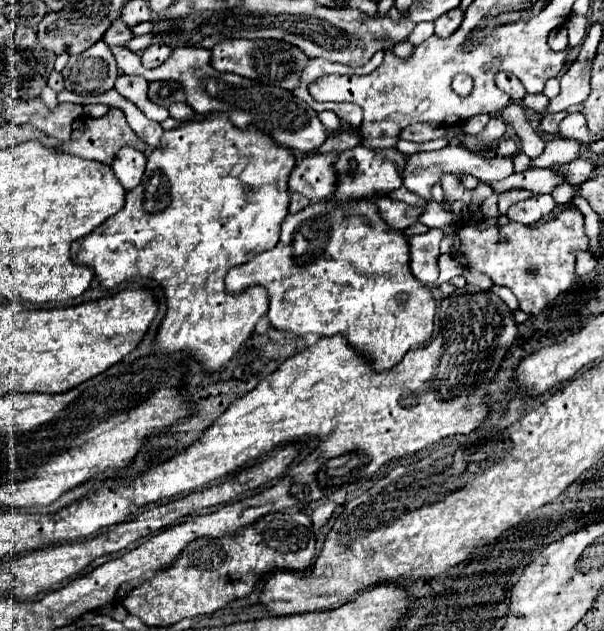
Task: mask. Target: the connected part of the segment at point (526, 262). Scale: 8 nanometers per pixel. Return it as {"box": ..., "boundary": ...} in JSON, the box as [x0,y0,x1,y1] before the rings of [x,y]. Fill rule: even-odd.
{"box":[453,208,587,316],"boundary":[[[567,208],[553,220],[537,226],[509,222],[503,228],[479,230],[477,226],[469,226],[469,230],[457,230],[453,256],[463,268],[485,272],[495,284],[507,286],[517,296],[521,310],[535,316],[573,284],[577,252],[585,250],[587,244],[583,214],[577,208]],[[531,270],[535,270],[535,276],[531,276]]]}

